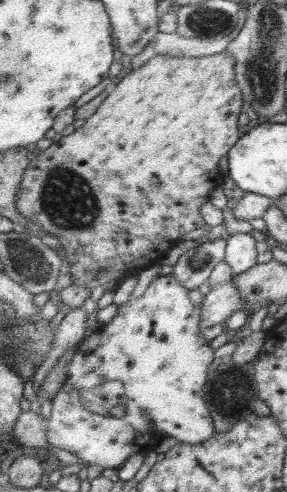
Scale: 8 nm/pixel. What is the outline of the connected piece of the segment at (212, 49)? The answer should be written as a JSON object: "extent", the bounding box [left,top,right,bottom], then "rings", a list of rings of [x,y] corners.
{"extent":[126,31,232,72],"rings":[[[158,31],[154,40],[148,45],[148,48],[142,50],[140,56],[132,57],[130,68],[126,68],[126,72],[142,67],[150,58],[158,55],[194,58],[219,54],[226,50],[230,42],[232,42],[232,39],[229,36],[214,40],[202,40],[184,38],[177,33],[164,34]]]}

